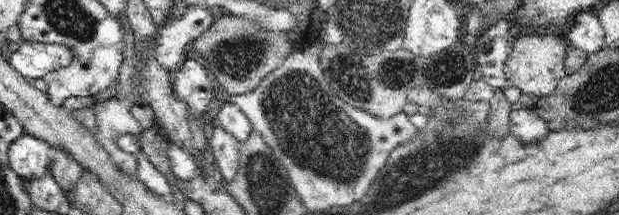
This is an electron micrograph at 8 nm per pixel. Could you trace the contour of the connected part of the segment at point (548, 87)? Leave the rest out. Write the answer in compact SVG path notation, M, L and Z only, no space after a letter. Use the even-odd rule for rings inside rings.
M557 30L515 33L504 69L509 84L519 88L522 93L531 93L537 97L555 92L561 79L566 76L564 61L567 44L561 39L562 35L563 32Z

